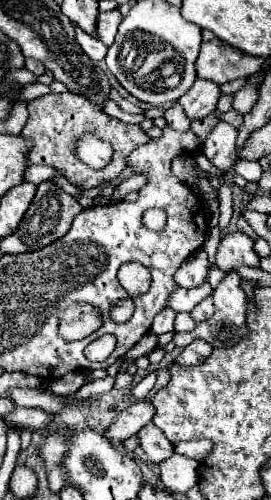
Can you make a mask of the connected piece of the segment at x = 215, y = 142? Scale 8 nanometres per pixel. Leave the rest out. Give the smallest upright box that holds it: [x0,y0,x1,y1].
[203,120,237,174]

